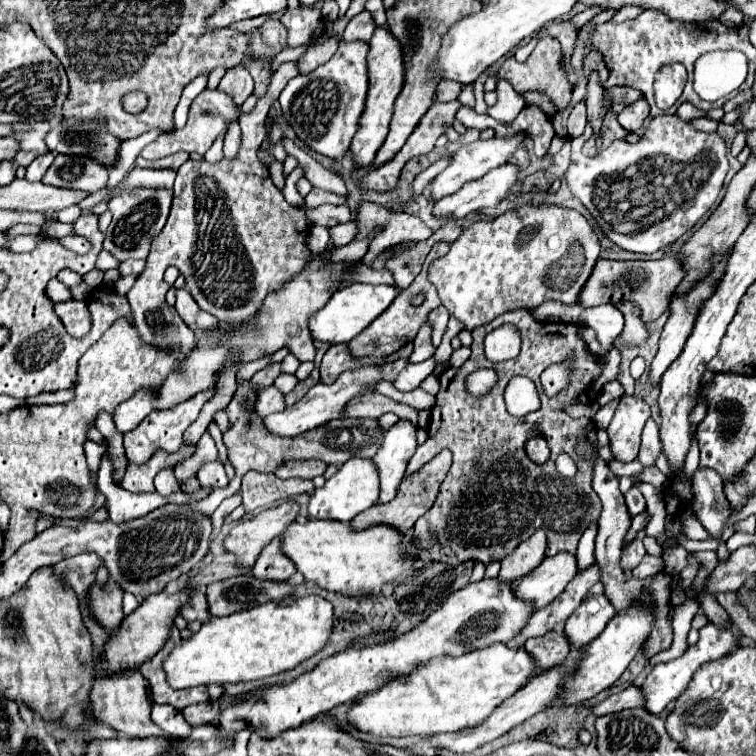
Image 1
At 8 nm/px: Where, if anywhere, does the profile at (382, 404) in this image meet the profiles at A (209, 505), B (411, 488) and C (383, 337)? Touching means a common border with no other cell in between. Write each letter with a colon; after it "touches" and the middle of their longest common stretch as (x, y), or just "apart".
A: touches (360, 418)
B: apart
C: apart

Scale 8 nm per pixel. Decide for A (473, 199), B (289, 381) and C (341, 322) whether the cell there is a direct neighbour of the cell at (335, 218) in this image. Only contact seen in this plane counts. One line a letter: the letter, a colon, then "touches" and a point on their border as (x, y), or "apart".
A: apart
B: apart
C: apart

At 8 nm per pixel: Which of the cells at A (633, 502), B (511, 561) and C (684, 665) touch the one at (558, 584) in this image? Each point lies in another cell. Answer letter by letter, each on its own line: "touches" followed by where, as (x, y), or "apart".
A: apart
B: touches (529, 572)
C: apart

